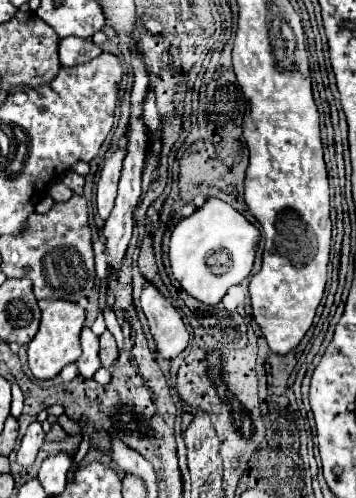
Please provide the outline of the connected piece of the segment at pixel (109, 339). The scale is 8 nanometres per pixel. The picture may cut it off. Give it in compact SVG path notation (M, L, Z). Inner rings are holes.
M105 330L101 336L101 350L99 350L99 358L101 358L101 364L103 368L109 368L113 364L113 360L117 358L119 350L117 350L117 344L115 344L115 338L111 336L109 330Z

